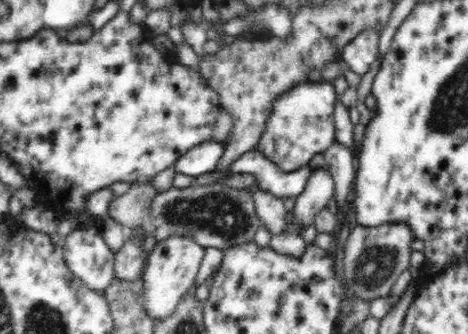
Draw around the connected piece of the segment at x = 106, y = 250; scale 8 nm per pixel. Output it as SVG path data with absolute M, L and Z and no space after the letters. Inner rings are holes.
M67 238L67 246L65 246L64 262L67 263L67 268L75 278L79 279L85 286L92 291L106 290L113 282L114 276L114 254L113 249L106 243L105 240L97 238L97 240L89 240L83 242L83 238Z

